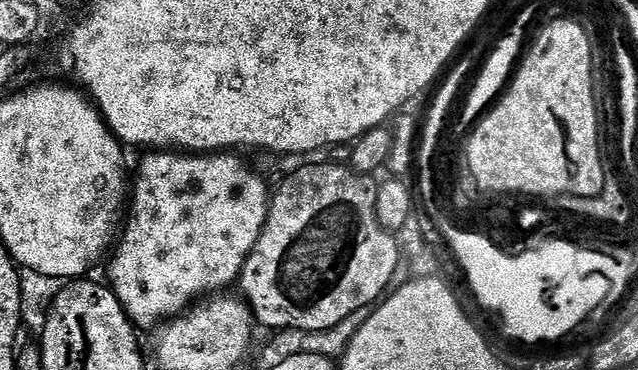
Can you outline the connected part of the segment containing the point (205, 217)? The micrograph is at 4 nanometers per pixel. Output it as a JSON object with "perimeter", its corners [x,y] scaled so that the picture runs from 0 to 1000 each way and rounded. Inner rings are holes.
{"perimeter":[[[234,408],[226,422],[227,427],[223,430],[221,449],[215,457],[215,492],[210,500],[207,492],[205,500],[205,562],[201,568],[199,595],[193,608],[193,627],[182,654],[180,684],[183,673],[183,697],[172,711],[171,751],[168,751],[177,795],[187,808],[190,827],[194,830],[196,849],[201,851],[210,881],[221,895],[234,886],[234,892],[238,892],[254,873],[270,868],[271,859],[281,857],[292,843],[310,808],[321,808],[329,797],[345,795],[348,786],[357,784],[353,778],[364,759],[367,768],[376,751],[381,722],[387,711],[400,657],[406,657],[409,630],[415,622],[415,597],[422,586],[422,549],[425,541],[425,511],[415,503],[414,484],[378,427],[382,422],[373,419],[370,411],[348,408],[343,414],[304,419],[288,408]]]}

